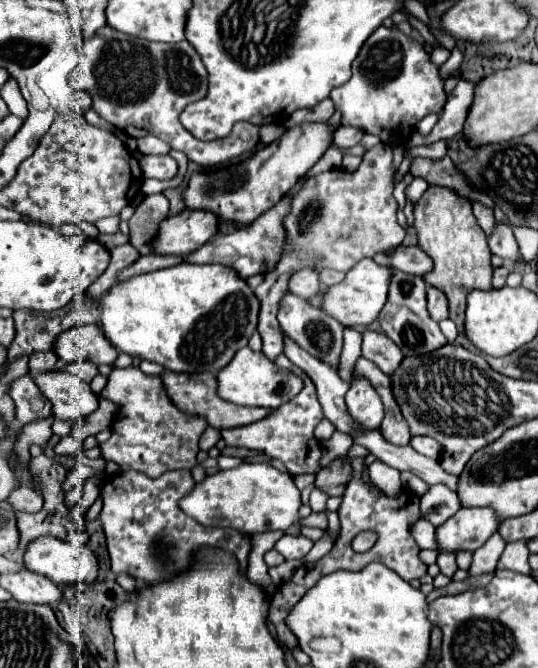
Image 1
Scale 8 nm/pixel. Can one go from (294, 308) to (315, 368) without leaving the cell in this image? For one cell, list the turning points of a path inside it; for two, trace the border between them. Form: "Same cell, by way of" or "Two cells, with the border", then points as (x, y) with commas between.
Two cells, with the border (285, 335), (288, 335), (300, 348), (306, 349), (306, 352), (318, 357), (318, 360), (326, 361), (326, 364), (337, 369)

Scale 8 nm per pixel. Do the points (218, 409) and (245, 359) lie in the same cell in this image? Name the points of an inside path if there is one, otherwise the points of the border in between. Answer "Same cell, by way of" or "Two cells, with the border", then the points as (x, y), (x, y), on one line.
Two cells, with the border (216, 375), (217, 395), (219, 397), (222, 397), (224, 400), (245, 407), (273, 409)

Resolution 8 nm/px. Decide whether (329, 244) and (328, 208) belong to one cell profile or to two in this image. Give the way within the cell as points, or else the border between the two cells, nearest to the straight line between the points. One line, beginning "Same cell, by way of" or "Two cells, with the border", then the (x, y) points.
Same cell, by way of (332, 239)

